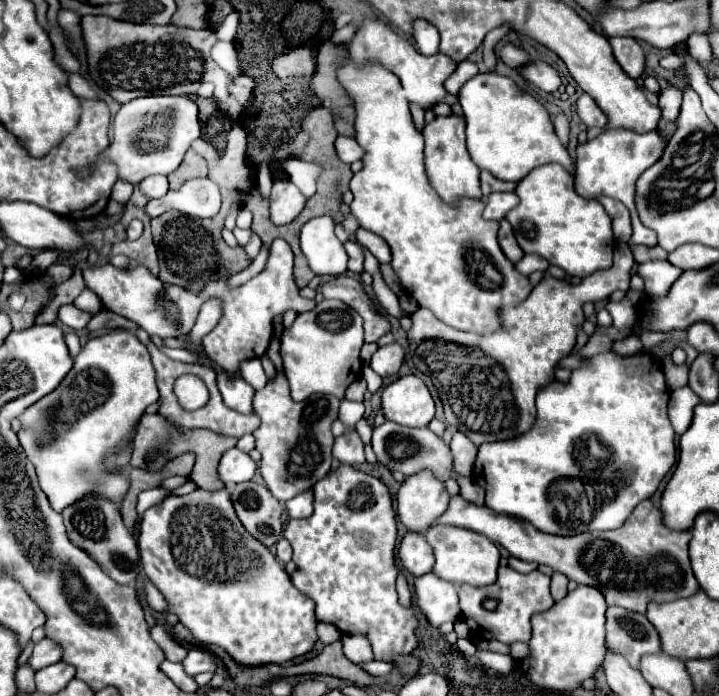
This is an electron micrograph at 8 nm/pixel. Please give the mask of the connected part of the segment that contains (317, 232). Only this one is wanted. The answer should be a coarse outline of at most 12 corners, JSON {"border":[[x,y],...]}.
{"border":[[328,216],[302,226],[314,274],[344,274],[348,256]]}

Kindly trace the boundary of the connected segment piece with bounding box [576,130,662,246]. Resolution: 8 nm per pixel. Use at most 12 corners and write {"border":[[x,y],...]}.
{"border":[[604,130],[578,146],[576,192],[632,216],[632,244],[656,234],[636,210],[636,180],[662,156],[658,132]]}

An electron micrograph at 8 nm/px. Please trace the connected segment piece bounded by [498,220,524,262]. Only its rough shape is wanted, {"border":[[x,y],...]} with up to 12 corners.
{"border":[[500,222],[498,242],[510,262],[524,256],[512,226]]}

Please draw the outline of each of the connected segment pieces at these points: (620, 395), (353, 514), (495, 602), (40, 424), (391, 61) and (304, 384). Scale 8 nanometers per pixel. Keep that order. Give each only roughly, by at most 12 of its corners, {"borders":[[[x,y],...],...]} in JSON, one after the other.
{"borders":[[[646,352],[588,358],[478,448],[486,506],[620,528],[676,460]],[[338,466],[284,538],[320,622],[392,662],[418,640],[396,594],[386,486]],[[498,568],[492,586],[458,590],[472,638],[530,640],[550,576]],[[134,334],[90,338],[16,436],[56,512],[92,492],[158,398]],[[364,18],[348,48],[356,64],[394,72],[408,102],[456,102],[446,54],[422,56],[380,20]],[[322,300],[284,328],[292,398],[344,398],[362,376],[362,316]]]}

